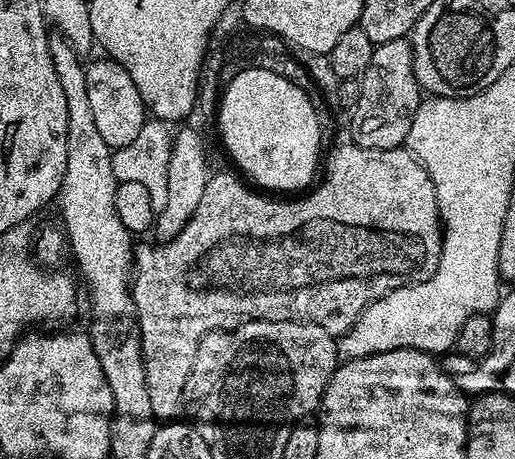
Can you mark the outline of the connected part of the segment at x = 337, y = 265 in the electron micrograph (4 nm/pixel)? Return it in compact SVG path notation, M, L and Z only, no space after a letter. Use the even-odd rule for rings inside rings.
M345 141L333 153L332 160L328 163L328 176L325 177L324 184L317 191L309 190L303 197L269 197L251 186L248 187L243 187L232 175L213 174L202 193L202 202L198 204L198 209L194 209L186 229L182 229L178 237L171 241L153 242L153 247L135 248L134 278L131 280L132 299L136 302L138 334L144 349L146 389L150 392L150 406L154 408L154 417L157 421L172 421L179 416L176 414L181 414L184 386L194 369L194 357L198 357L198 345L202 337L206 337L211 331L233 331L243 323L265 319L322 325L331 335L339 337L345 335L356 324L368 304L399 287L409 287L412 283L426 281L436 272L444 237L434 185L430 181L430 173L426 173L424 164L404 147L362 149L356 143Z

